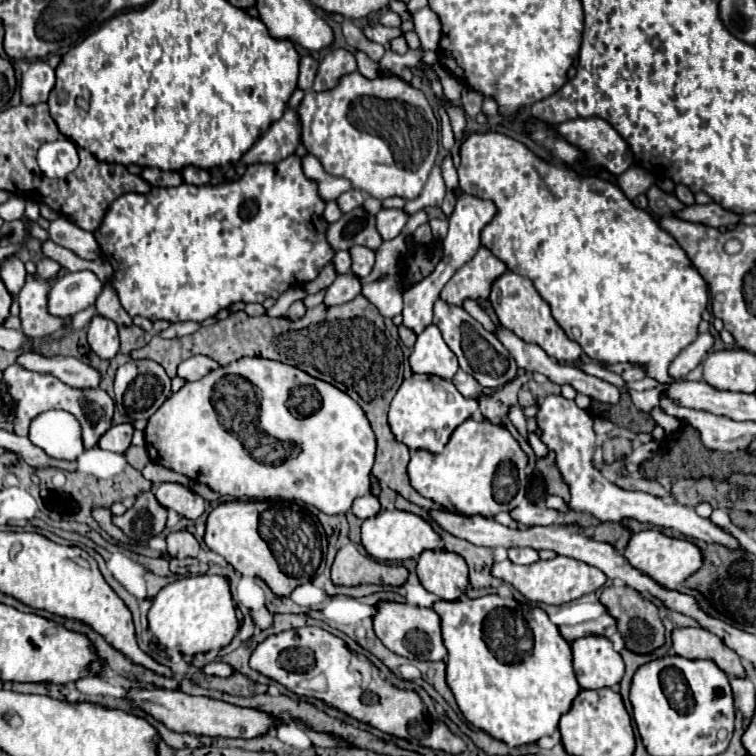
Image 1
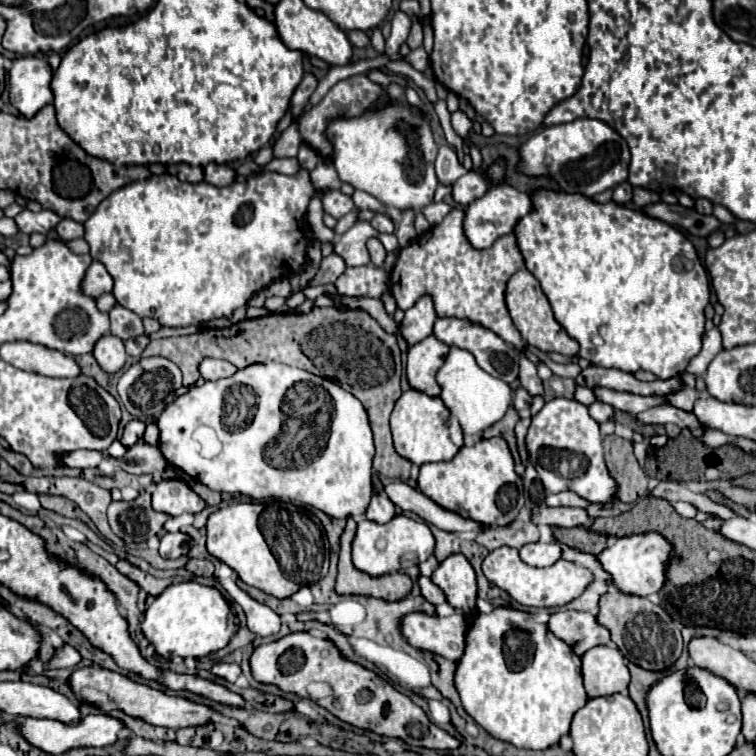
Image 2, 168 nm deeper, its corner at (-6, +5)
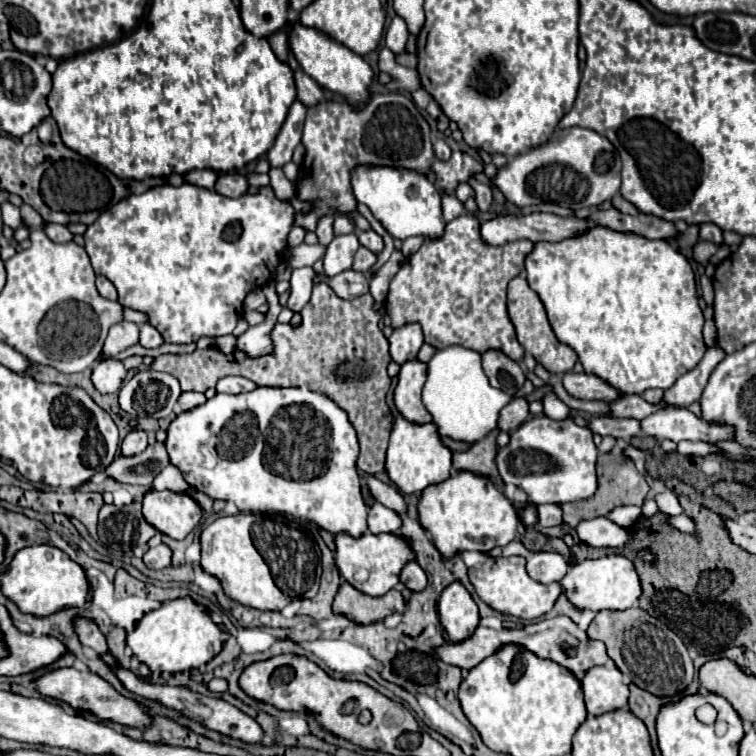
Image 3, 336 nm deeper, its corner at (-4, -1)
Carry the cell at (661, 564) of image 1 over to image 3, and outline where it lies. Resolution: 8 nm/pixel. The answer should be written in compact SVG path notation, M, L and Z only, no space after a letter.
M611 554L599 560L585 560L581 564L571 566L565 578L561 580L561 588L567 594L567 600L577 610L593 610L593 612L627 610L631 606L637 606L637 600L641 596L641 584L633 568L633 562L621 554Z

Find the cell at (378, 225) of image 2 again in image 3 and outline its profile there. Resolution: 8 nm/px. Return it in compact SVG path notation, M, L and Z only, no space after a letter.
M369 230L369 232L357 232L357 238L359 238L359 244L361 246L365 246L367 250L371 250L373 254L381 254L381 250L383 250L383 240L381 240L381 236L377 234L377 232L373 232L373 230Z

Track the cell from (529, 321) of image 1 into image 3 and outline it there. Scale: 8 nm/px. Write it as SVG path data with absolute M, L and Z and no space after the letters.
M523 274L515 276L511 282L509 282L509 300L507 300L507 310L509 310L509 318L515 326L515 332L517 332L517 340L519 344L525 348L525 352L529 352L539 364L543 364L547 368L547 372L551 374L565 374L569 370L573 370L575 362L577 362L577 354L561 344L551 326L549 326L549 320L547 320L547 314L545 314L545 308L539 300L539 296L529 288L527 280Z

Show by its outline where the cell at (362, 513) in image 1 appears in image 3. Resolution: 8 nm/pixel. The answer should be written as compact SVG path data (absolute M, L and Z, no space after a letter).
M375 502L369 510L369 532L371 534L381 534L381 532L387 532L387 534L393 534L395 530L401 528L403 520L397 512L393 512L391 508L385 508L383 504Z

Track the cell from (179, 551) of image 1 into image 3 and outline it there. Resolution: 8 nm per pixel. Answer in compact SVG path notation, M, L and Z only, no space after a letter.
M165 544L149 548L143 556L143 562L147 568L153 568L153 570L167 568L167 566L171 566L171 550Z

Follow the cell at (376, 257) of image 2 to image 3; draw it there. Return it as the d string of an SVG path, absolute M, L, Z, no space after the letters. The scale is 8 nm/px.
M359 248L359 250L355 252L355 258L353 258L353 266L351 266L351 268L367 274L369 268L371 268L375 262L377 262L377 256L375 256L373 252L369 252L367 248Z

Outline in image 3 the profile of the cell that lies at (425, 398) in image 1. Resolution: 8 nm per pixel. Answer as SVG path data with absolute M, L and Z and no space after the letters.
M397 416L393 424L393 432L389 438L387 448L387 460L385 460L385 472L393 480L393 484L399 488L401 494L421 494L427 486L441 484L451 476L451 452L441 444L439 432L435 424L409 424L403 416Z

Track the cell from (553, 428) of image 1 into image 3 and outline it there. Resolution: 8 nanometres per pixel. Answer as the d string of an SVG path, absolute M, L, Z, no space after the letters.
M537 416L521 424L511 434L509 444L499 448L495 456L501 480L523 488L535 504L565 504L593 496L597 490L595 460L597 446L587 428L577 426L573 420L557 422L547 416Z

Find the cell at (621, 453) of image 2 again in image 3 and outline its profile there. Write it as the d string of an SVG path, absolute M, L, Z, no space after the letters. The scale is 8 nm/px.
M615 452L599 454L599 458L597 458L597 484L599 484L599 488L597 488L597 492L589 500L575 502L575 504L563 504L561 506L563 520L573 530L577 528L577 524L581 520L597 518L597 516L607 516L617 506L629 506L629 504L631 506L643 506L643 500L645 500L647 490L649 490L649 484L635 470L633 462L629 458L625 458L625 456L621 456L621 454L615 454Z

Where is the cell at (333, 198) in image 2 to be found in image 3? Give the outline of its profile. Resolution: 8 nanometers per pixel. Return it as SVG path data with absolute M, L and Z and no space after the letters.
M325 216L325 218L321 218L321 222L319 222L317 230L315 230L315 234L317 234L321 246L327 246L327 244L335 238L331 224L333 224L333 216Z

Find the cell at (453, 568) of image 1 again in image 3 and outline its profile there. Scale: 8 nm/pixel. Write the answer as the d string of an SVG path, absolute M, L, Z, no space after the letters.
M461 582L447 586L439 598L439 618L451 642L469 638L479 626L479 610Z

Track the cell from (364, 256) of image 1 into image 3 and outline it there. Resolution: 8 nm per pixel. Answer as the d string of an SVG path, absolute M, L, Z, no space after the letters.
M343 234L335 236L329 248L325 250L323 256L323 266L325 266L325 276L333 278L335 274L349 270L353 264L353 256L359 248L359 240L355 234Z

